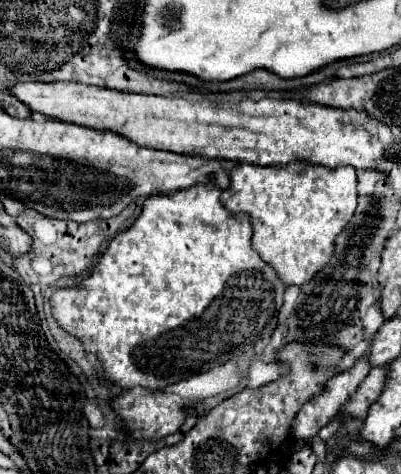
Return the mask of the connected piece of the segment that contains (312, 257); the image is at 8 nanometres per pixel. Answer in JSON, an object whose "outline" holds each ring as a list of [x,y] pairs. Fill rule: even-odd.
{"outline":[[[296,160],[296,162],[288,162],[288,164],[286,166],[236,164],[230,170],[230,188],[222,192],[222,204],[232,212],[250,214],[252,228],[254,228],[254,238],[252,238],[254,250],[268,264],[274,266],[274,270],[278,272],[278,276],[284,284],[302,286],[320,268],[326,266],[326,262],[332,254],[334,238],[350,222],[350,218],[356,210],[356,198],[358,198],[356,170],[352,166],[338,166],[338,168],[324,166],[324,170],[316,170],[316,166],[308,166],[310,170],[304,170],[302,166],[310,164],[310,162],[304,162],[304,160]],[[288,164],[300,166],[300,170],[296,170],[296,176],[292,176],[292,172],[288,176],[288,170],[290,170]]]}

